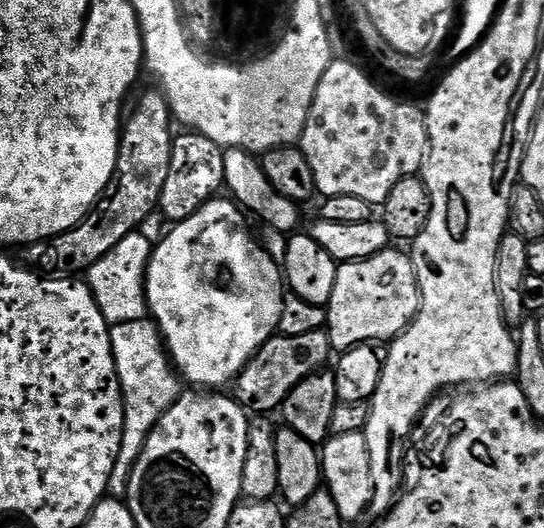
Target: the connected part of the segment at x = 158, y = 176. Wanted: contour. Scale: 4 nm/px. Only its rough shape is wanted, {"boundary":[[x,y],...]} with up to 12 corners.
{"boundary":[[148,91],[116,173],[74,229],[27,248],[32,269],[84,273],[160,206],[172,110]]}

